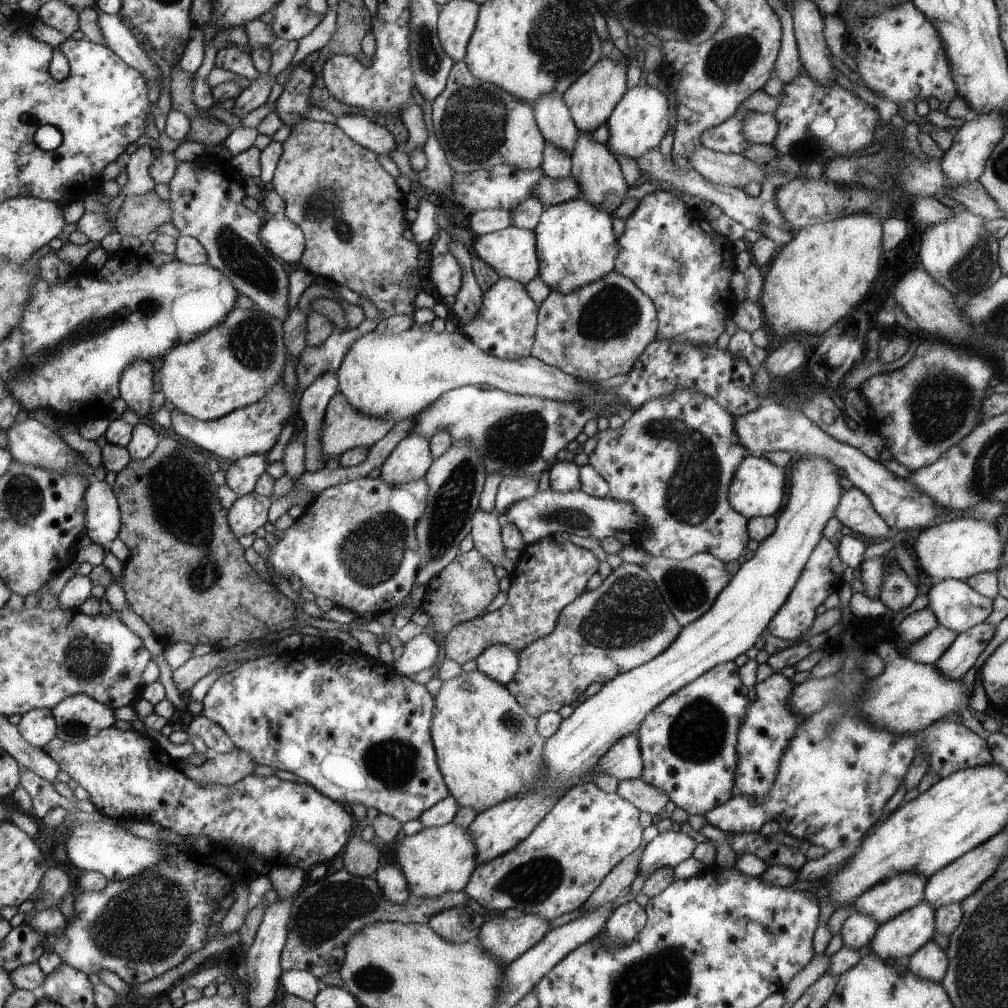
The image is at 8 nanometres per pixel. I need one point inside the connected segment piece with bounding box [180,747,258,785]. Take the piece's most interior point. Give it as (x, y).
(227, 768)

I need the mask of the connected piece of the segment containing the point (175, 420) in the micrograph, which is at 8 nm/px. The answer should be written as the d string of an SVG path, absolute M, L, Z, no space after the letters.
M283 381L275 384L267 395L254 404L232 411L219 419L203 421L174 407L171 412L171 426L180 436L190 442L199 444L200 448L212 452L216 457L237 461L252 453L268 453L276 444L282 428L290 421L294 422L296 430L302 430L306 422L298 416L299 397L297 386L288 392Z

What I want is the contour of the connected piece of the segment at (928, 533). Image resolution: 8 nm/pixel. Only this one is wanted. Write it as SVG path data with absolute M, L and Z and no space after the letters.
M958 517L922 529L911 551L918 567L934 578L967 580L982 571L994 571L1002 563L1004 546L996 525Z

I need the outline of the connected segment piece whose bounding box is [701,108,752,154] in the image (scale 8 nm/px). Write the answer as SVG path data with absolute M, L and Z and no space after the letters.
M741 108L730 119L704 131L701 136L703 146L719 153L742 154L746 151L752 144L743 133L743 122L747 119L746 112L750 111Z

